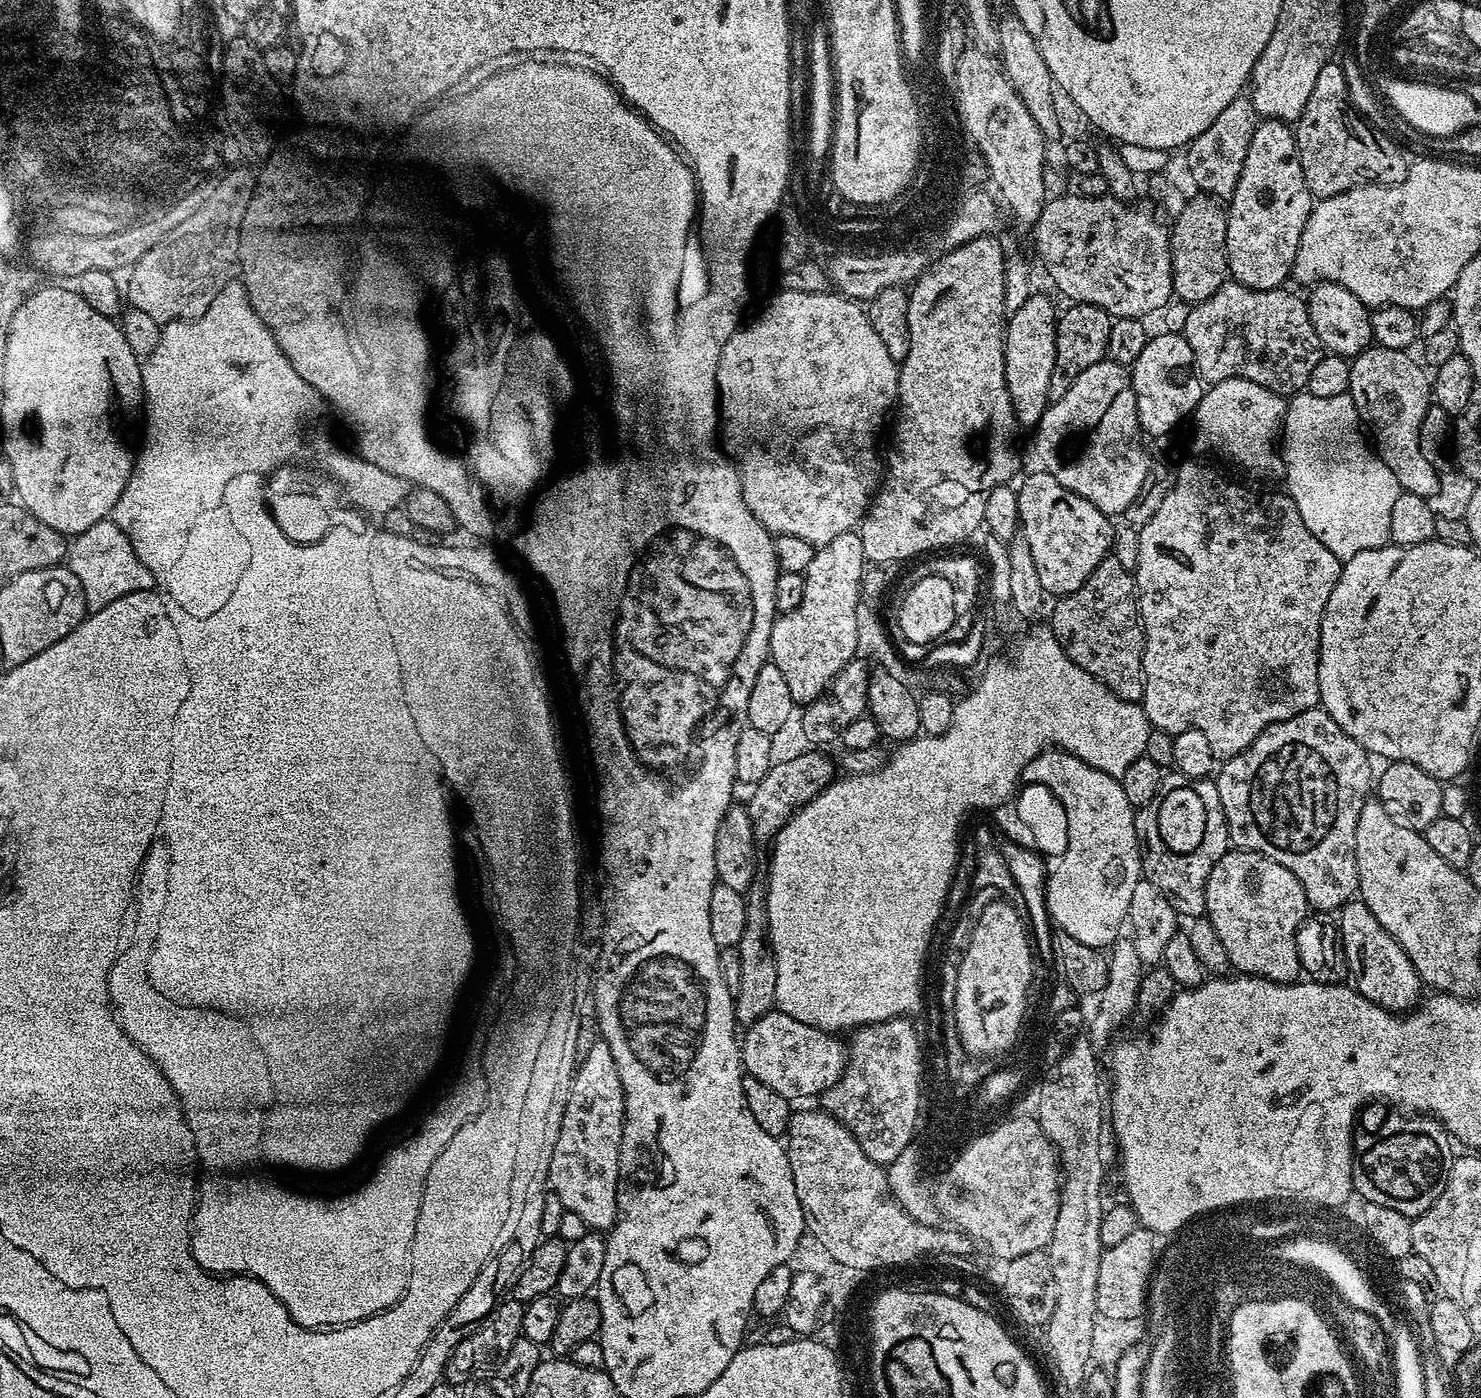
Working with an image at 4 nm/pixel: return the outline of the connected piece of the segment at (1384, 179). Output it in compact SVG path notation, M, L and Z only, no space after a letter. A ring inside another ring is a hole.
M1339 62L1322 66L1310 102L1306 102L1306 110L1295 121L1294 131L1296 153L1313 198L1342 194L1351 188L1363 188L1365 184L1400 184L1408 176L1410 160L1400 153L1397 141L1376 131L1353 106L1348 97L1346 74Z

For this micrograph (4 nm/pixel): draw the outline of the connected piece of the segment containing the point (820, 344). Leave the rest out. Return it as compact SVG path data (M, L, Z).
M781 290L764 308L764 313L753 324L745 323L727 337L724 348L719 349L721 361L718 362L717 390L719 392L718 416L722 421L723 447L739 468L741 486L750 510L757 516L760 524L776 536L806 538L814 545L829 544L838 534L853 531L863 520L869 504L872 503L878 485L882 480L882 456L880 460L880 427L884 415L893 411L900 390L900 369L890 356L882 338L868 321L868 313L857 301L840 295L835 290L820 293L803 293L802 290Z

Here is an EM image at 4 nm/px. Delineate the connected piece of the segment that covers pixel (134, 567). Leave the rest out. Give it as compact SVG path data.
M110 518L94 522L90 530L82 530L71 537L66 557L66 567L82 582L82 594L93 613L110 606L110 602L118 602L126 594L150 592L157 587L154 574L146 570L142 558L134 554L134 546L130 546L130 538L118 530L118 526Z

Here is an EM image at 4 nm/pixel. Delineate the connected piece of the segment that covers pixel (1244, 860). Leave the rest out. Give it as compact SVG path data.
M1230 850L1210 870L1210 878L1204 887L1204 911L1206 919L1218 930L1222 946L1226 946L1228 963L1237 973L1246 976L1261 976L1279 984L1291 984L1302 976L1296 931L1309 915L1308 899L1302 890L1302 882L1278 862L1257 852Z

